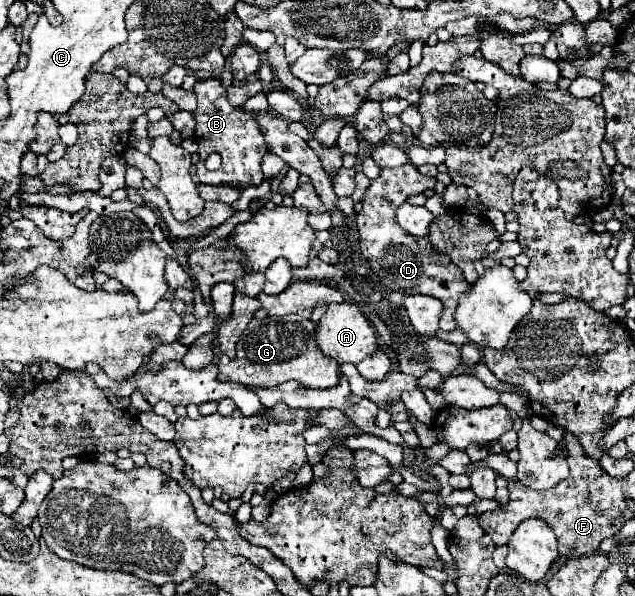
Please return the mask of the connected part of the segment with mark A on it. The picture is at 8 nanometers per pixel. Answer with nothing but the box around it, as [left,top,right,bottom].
[316,302,380,364]

